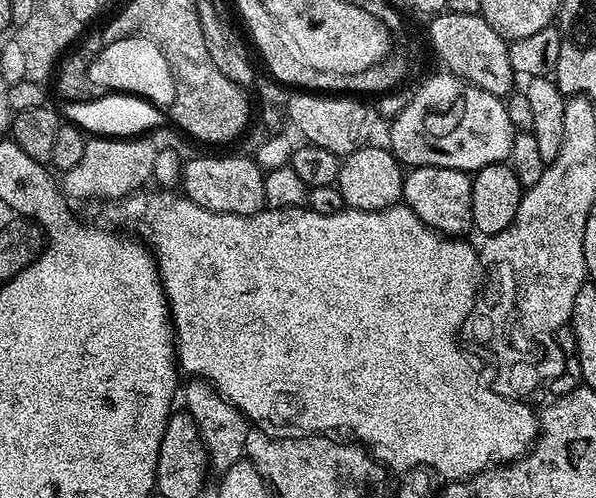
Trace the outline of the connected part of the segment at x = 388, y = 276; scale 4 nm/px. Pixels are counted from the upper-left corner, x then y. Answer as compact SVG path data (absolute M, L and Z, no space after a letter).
M144 188L137 190L132 194L128 194L126 198L118 199L116 206L119 207L116 208L115 214L119 217L121 225L128 226L128 228L123 227L128 231L136 230L136 232L131 232L139 235L145 233L147 230L145 242L151 253L155 256L155 266L159 270L159 279L163 282L163 291L167 297L167 306L171 310L171 324L175 328L175 357L177 359L178 369L182 371L184 375L191 374L187 376L190 376L192 379L209 383L226 402L236 406L236 408L247 417L248 423L254 424L256 427L262 428L276 436L319 436L324 432L335 432L331 430L348 430L348 432L352 434L350 437L354 439L356 443L366 447L371 457L374 458L376 462L386 467L388 471L395 470L394 472L402 472L414 466L428 466L436 470L440 478L444 480L471 478L475 474L483 473L483 471L488 468L513 462L517 458L522 458L523 455L535 445L535 440L539 436L539 418L537 414L534 414L534 412L527 407L528 403L523 400L512 400L510 398L499 402L499 398L495 398L495 394L487 394L487 390L483 390L483 386L479 386L479 381L475 378L475 374L471 374L471 365L467 363L467 358L463 358L463 354L459 354L459 350L455 350L455 326L459 326L459 322L463 322L463 314L467 314L467 306L471 306L471 290L475 290L476 269L478 268L476 263L478 257L476 254L476 247L474 245L470 246L467 242L463 242L467 240L459 236L438 234L436 230L426 226L406 204L390 206L384 210L352 210L350 208L345 208L341 212L337 212L337 216L320 216L317 212L313 212L302 206L264 208L249 216L237 216L236 214L209 212L205 208L193 204L185 196L180 196L178 193L176 193L177 195L171 194L175 192L167 188L151 189L152 188Z

